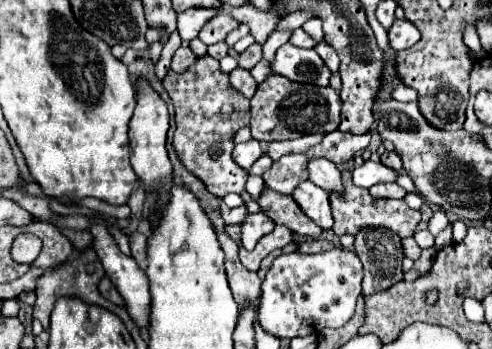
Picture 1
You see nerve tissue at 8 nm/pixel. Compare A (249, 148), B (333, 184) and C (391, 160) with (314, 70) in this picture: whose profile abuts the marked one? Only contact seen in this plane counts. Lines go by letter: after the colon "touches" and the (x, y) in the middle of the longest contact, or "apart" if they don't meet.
A: apart
B: apart
C: apart

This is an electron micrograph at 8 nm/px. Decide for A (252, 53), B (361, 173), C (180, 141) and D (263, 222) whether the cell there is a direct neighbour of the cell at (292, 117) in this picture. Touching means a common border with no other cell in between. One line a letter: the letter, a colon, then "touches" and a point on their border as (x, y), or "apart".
A: apart
B: apart
C: touches (250, 112)
D: apart

